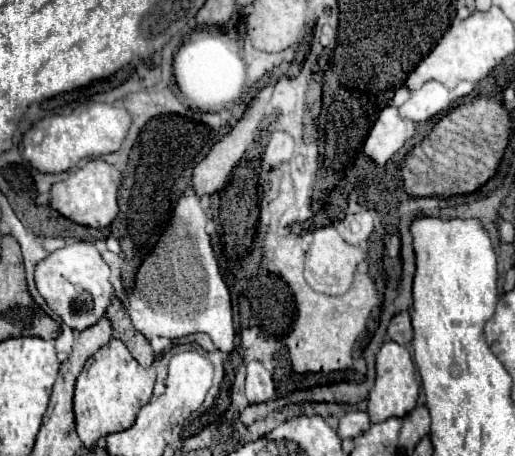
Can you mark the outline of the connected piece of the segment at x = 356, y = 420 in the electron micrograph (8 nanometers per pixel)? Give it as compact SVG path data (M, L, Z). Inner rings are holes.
M351 411L351 413L341 417L337 431L339 431L341 439L345 439L345 437L357 437L359 433L367 431L369 425L371 425L371 421L369 421L369 415L365 411Z

